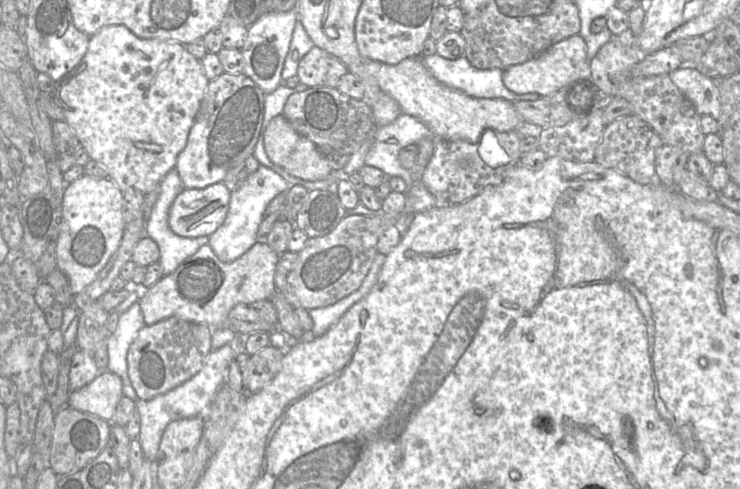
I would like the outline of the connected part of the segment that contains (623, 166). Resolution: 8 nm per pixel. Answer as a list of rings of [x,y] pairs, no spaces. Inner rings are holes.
[[[632,114],[616,119],[605,127],[595,151],[594,161],[639,184],[652,184],[656,182],[656,151],[662,145],[663,142],[654,129],[641,118]]]

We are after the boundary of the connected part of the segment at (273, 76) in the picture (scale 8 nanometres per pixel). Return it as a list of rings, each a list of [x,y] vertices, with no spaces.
[[[298,5],[285,12],[266,12],[248,27],[248,34],[240,49],[245,60],[243,74],[251,78],[265,94],[273,92],[281,83],[281,74],[289,51]]]

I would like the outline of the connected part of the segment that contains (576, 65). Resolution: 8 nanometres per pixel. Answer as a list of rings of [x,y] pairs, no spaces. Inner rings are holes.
[[[580,35],[570,36],[522,63],[503,70],[503,83],[507,89],[516,94],[537,93],[540,96],[550,95],[581,76],[589,75],[587,46]]]

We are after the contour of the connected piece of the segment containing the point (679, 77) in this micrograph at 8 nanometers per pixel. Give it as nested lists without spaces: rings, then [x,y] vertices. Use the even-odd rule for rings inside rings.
[[[684,64],[668,76],[699,115],[709,115],[715,120],[719,118],[720,96],[711,78],[704,76],[690,64]]]

